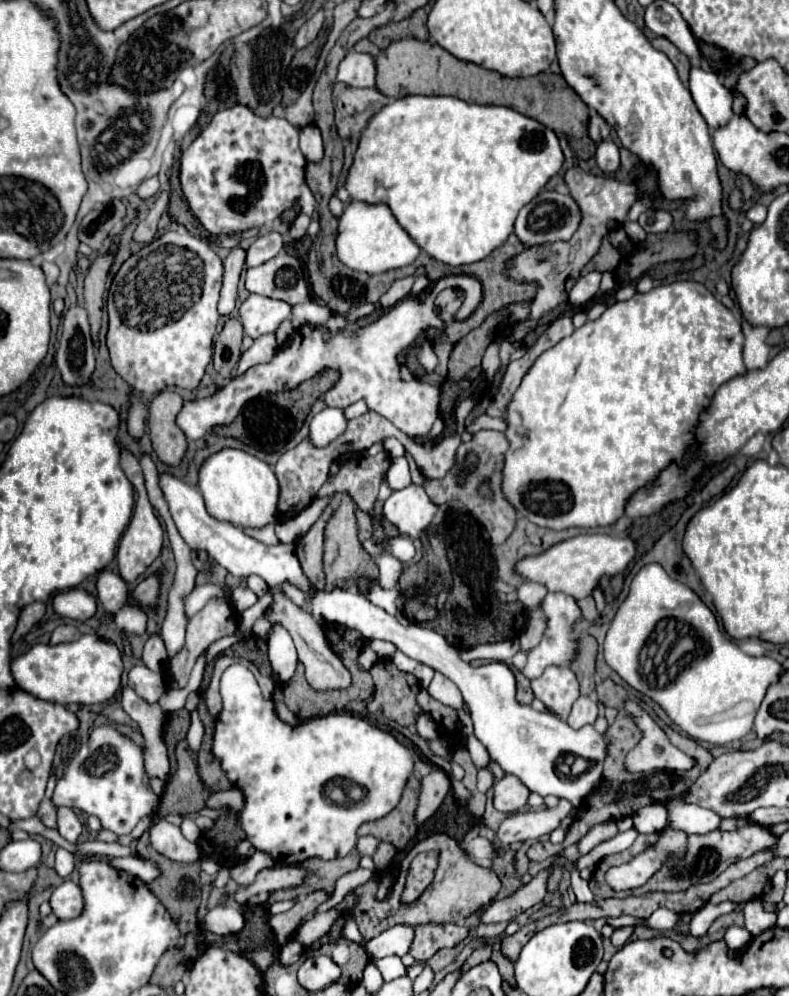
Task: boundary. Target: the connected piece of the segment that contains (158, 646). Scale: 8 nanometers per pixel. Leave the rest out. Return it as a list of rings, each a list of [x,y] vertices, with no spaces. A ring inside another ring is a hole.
[[[151,634],[145,642],[145,648],[143,648],[143,662],[145,666],[149,666],[153,672],[163,672],[165,668],[165,662],[167,662],[167,650],[165,650],[165,644],[163,644],[163,638],[161,634]]]

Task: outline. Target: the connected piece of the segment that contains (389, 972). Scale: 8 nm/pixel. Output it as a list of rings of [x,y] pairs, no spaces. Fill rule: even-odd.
[[[385,956],[385,958],[375,958],[373,964],[379,968],[385,980],[393,980],[403,974],[403,964],[399,956]]]

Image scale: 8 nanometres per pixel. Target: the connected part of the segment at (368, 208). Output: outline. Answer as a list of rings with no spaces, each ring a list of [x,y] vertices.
[[[351,200],[345,204],[343,214],[339,216],[337,256],[345,266],[353,270],[381,274],[393,268],[403,268],[413,264],[415,258],[419,256],[419,246],[399,226],[387,204],[365,204],[359,200]]]

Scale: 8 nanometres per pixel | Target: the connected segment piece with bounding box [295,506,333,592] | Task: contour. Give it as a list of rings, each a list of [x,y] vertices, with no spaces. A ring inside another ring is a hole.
[[[327,506],[323,510],[323,514],[319,516],[319,520],[311,526],[311,530],[299,538],[297,546],[295,546],[295,554],[299,558],[299,564],[305,572],[305,576],[309,578],[309,584],[313,584],[313,590],[319,592],[325,586],[325,576],[323,576],[323,528],[327,524],[327,520],[331,518],[333,508]]]

